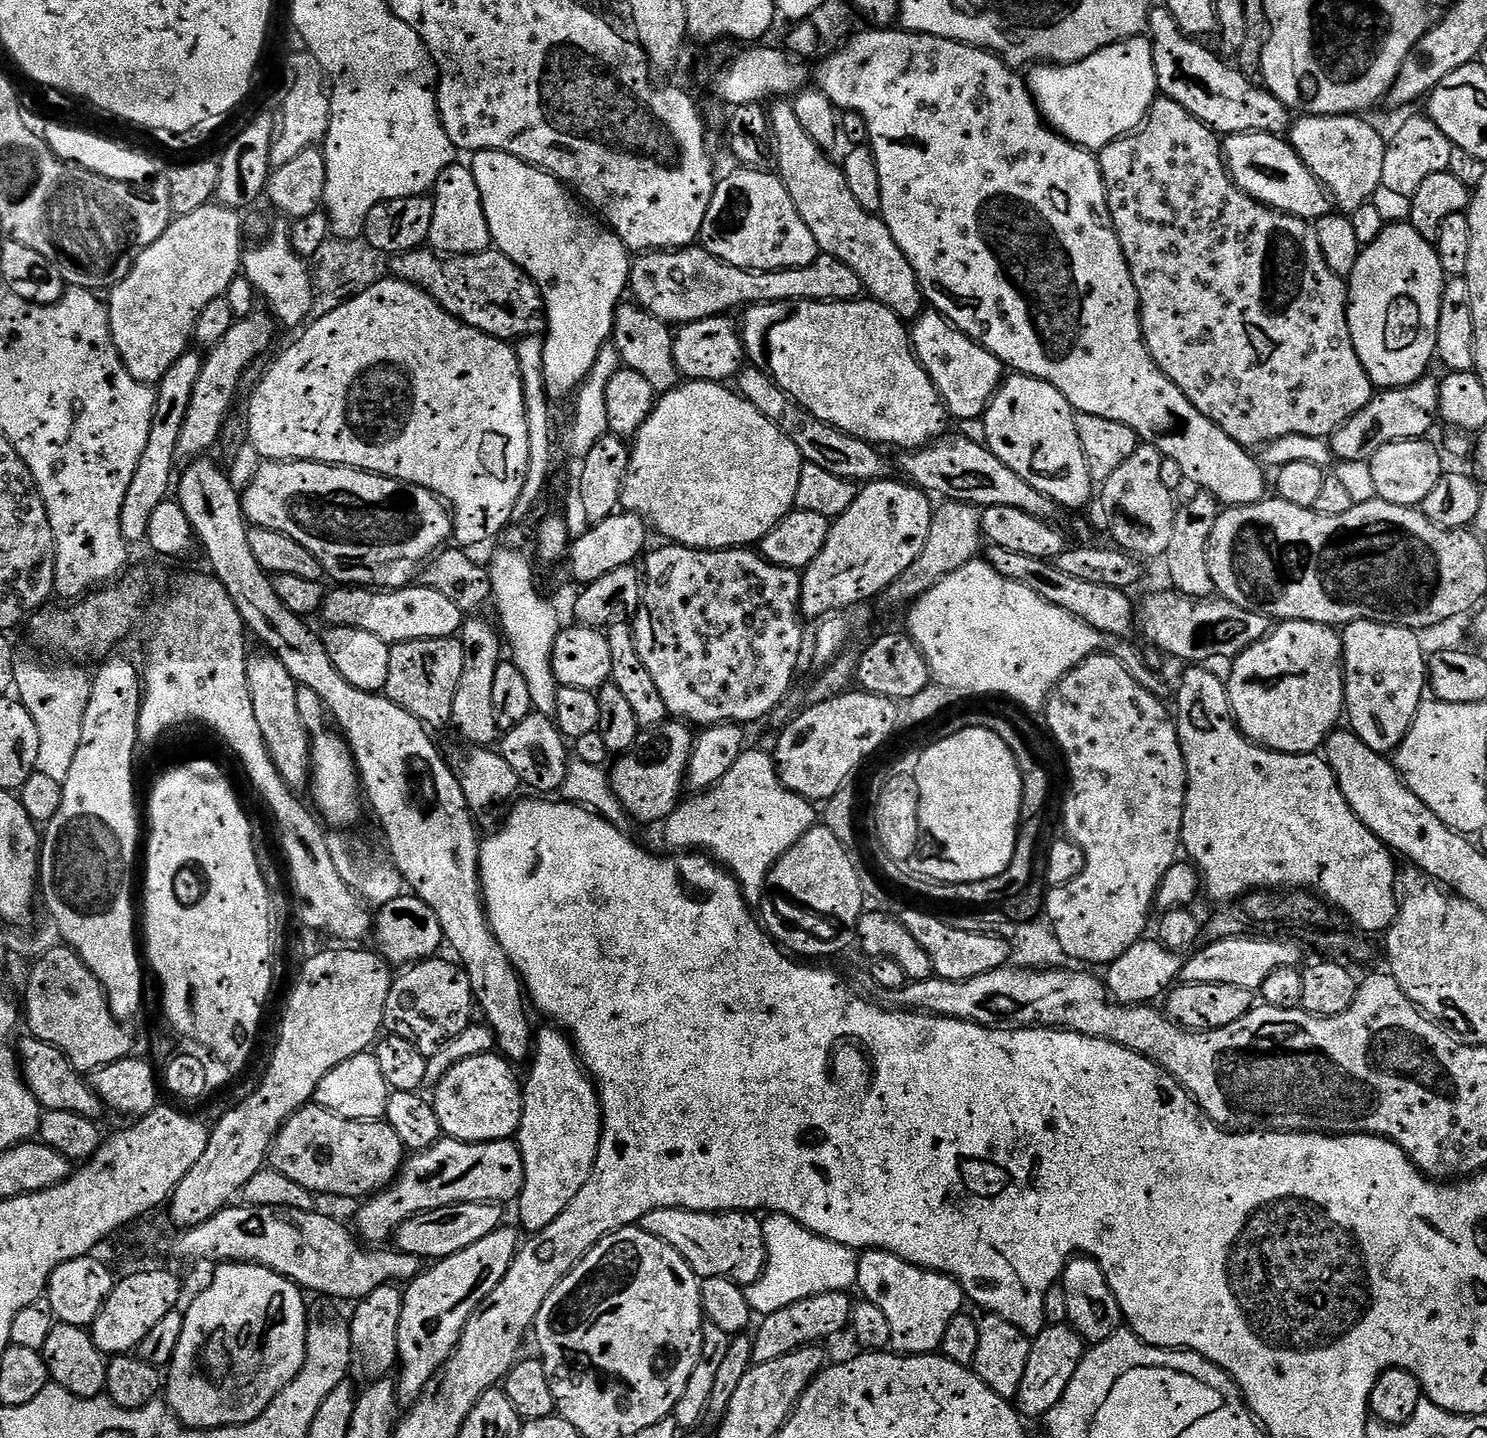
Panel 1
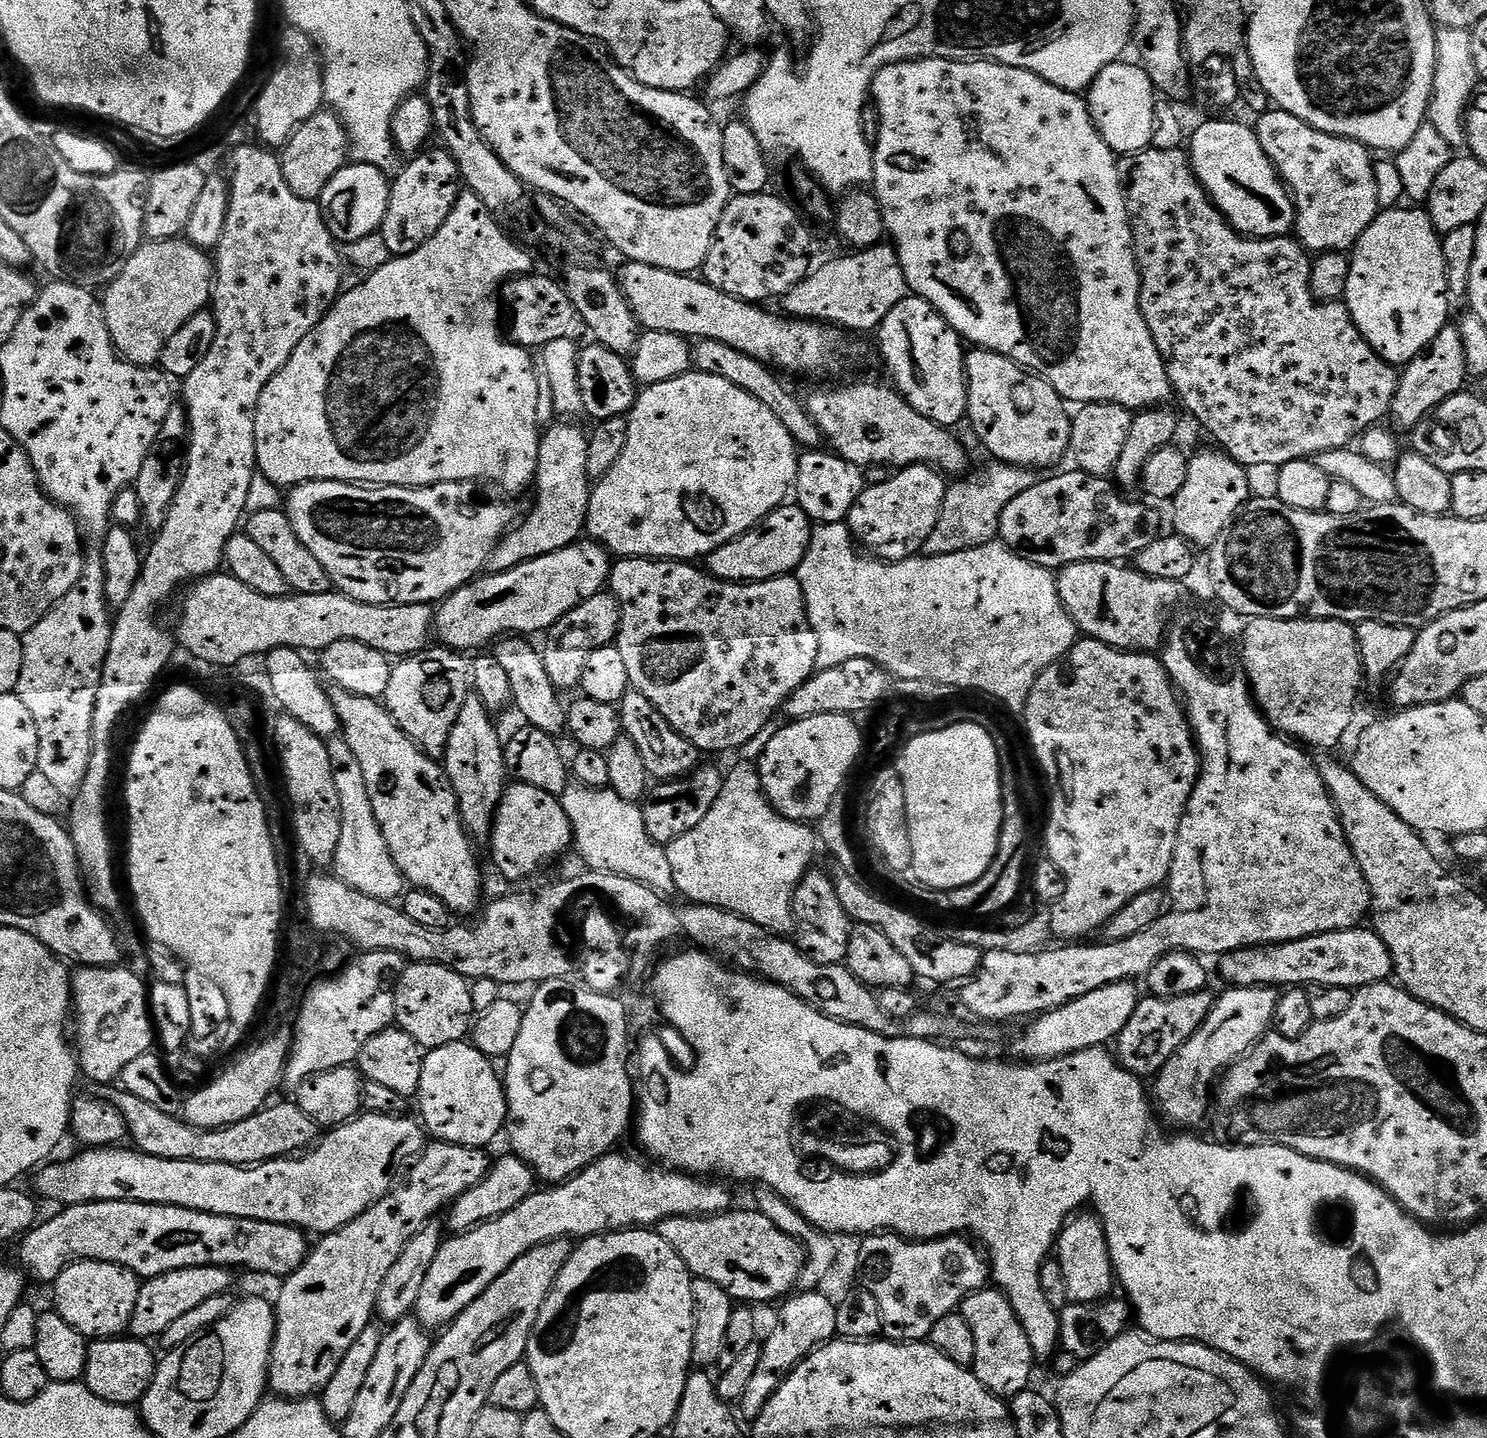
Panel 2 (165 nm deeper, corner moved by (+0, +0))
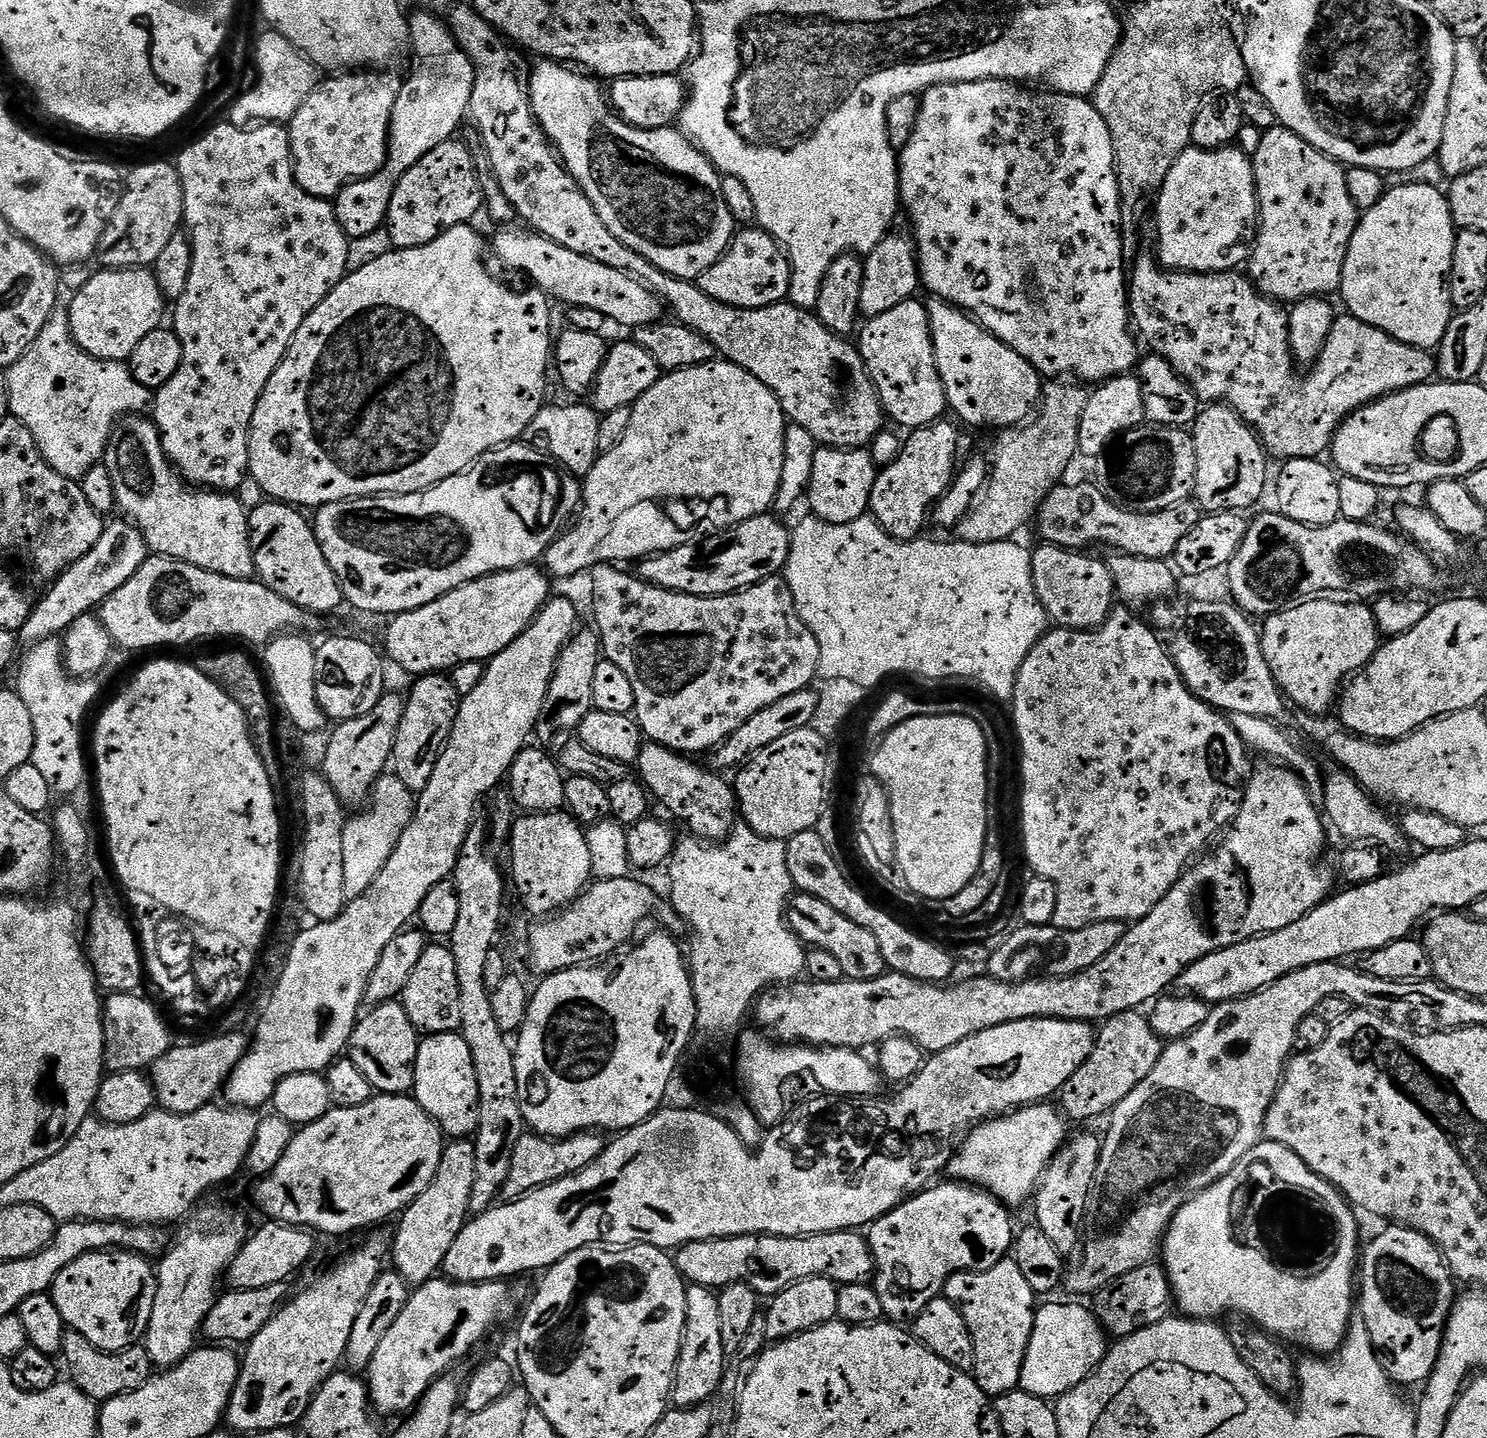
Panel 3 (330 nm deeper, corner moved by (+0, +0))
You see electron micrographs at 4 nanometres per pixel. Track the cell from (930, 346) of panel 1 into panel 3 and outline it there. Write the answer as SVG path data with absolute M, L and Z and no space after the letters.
M913 298L906 302L898 302L898 306L894 306L894 310L886 310L886 314L878 314L871 317L867 321L868 325L861 327L858 332L858 347L860 349L860 357L864 360L864 365L868 367L868 377L872 380L872 384L876 387L876 393L880 395L880 401L884 403L884 411L887 419L892 420L896 424L901 424L904 430L911 430L913 428L925 428L928 424L935 424L937 420L941 419L949 411L948 399L944 393L944 383L938 374L938 366L934 358L934 342L932 341L932 331L928 325L928 309L923 303L919 304L919 299Z

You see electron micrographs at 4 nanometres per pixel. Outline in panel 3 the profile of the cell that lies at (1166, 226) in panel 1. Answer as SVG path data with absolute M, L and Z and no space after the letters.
M1141 251L1135 257L1134 263L1130 268L1130 279L1128 280L1128 311L1130 313L1131 323L1134 325L1135 331L1149 344L1151 351L1157 356L1166 358L1170 362L1170 366L1174 366L1174 370L1184 381L1194 390L1194 394L1205 405L1209 404L1227 404L1233 408L1251 428L1256 431L1260 437L1261 444L1264 445L1269 457L1275 458L1277 461L1297 460L1298 458L1306 458L1314 460L1323 457L1325 453L1331 449L1332 439L1336 436L1338 429L1344 425L1347 416L1352 416L1357 410L1363 408L1366 404L1372 404L1375 400L1380 400L1384 396L1393 396L1395 392L1405 392L1408 388L1413 388L1419 384L1427 384L1433 379L1434 373L1437 371L1435 355L1427 348L1419 348L1418 346L1410 346L1406 342L1398 342L1398 338L1390 338L1390 334L1386 334L1382 330L1378 330L1374 326L1370 326L1366 322L1362 322L1358 318L1347 314L1337 315L1334 326L1330 330L1330 338L1326 338L1326 346L1322 346L1322 354L1317 358L1315 364L1307 369L1305 376L1299 376L1297 365L1292 358L1292 347L1290 346L1290 334L1288 333L1288 312L1285 311L1277 301L1272 297L1264 295L1247 275L1243 276L1243 271L1233 270L1231 272L1178 272L1163 268L1159 259L1151 251Z

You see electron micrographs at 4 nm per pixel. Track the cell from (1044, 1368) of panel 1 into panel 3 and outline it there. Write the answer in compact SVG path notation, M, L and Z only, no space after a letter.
M1160 1262L1138 1266L1099 1288L1091 1297L1090 1307L1096 1313L1097 1320L1104 1325L1105 1333L1112 1338L1130 1336L1146 1326L1154 1326L1167 1320L1174 1312L1168 1272Z

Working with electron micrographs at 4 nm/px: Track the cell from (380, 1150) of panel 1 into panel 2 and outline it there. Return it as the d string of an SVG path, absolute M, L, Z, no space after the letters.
M108 1086L101 1087L98 1092L99 1099L108 1101L120 1111L130 1140L132 1136L131 1143L139 1151L154 1158L251 1166L299 1153L307 1149L318 1136L318 1126L313 1120L306 1118L306 1114L302 1114L302 1110L295 1102L288 1104L272 1102L242 1122L234 1122L225 1128L201 1130L179 1115L171 1116L166 1114L166 1110L150 1106L150 1102L145 1102L135 1094L123 1090L112 1091L116 1090Z

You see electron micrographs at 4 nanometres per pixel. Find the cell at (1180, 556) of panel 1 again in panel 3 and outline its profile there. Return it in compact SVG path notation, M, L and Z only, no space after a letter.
M1209 404L1201 411L1196 418L1196 423L1191 425L1192 441L1198 454L1198 470L1196 471L1196 490L1194 499L1205 513L1213 512L1240 512L1248 510L1251 504L1256 504L1260 500L1260 495L1264 492L1264 487L1269 487L1270 472L1268 476L1268 463L1270 457L1260 442L1251 426L1237 414L1233 408L1227 404Z

